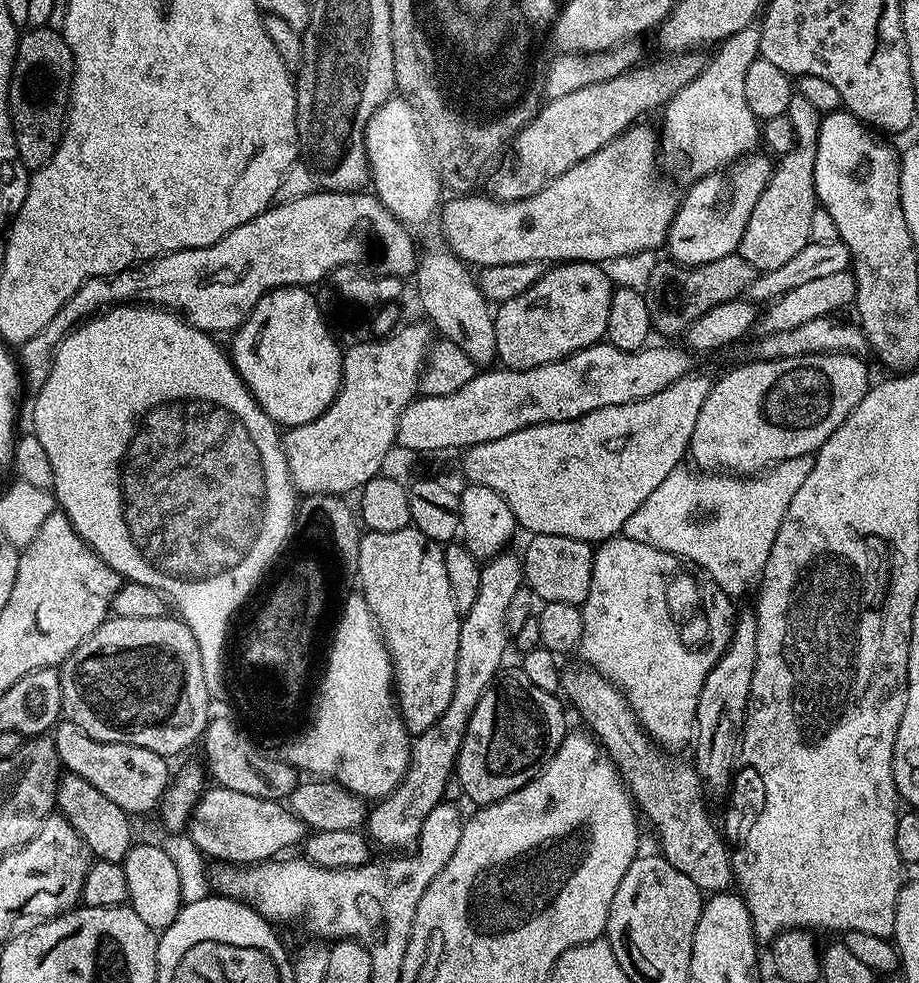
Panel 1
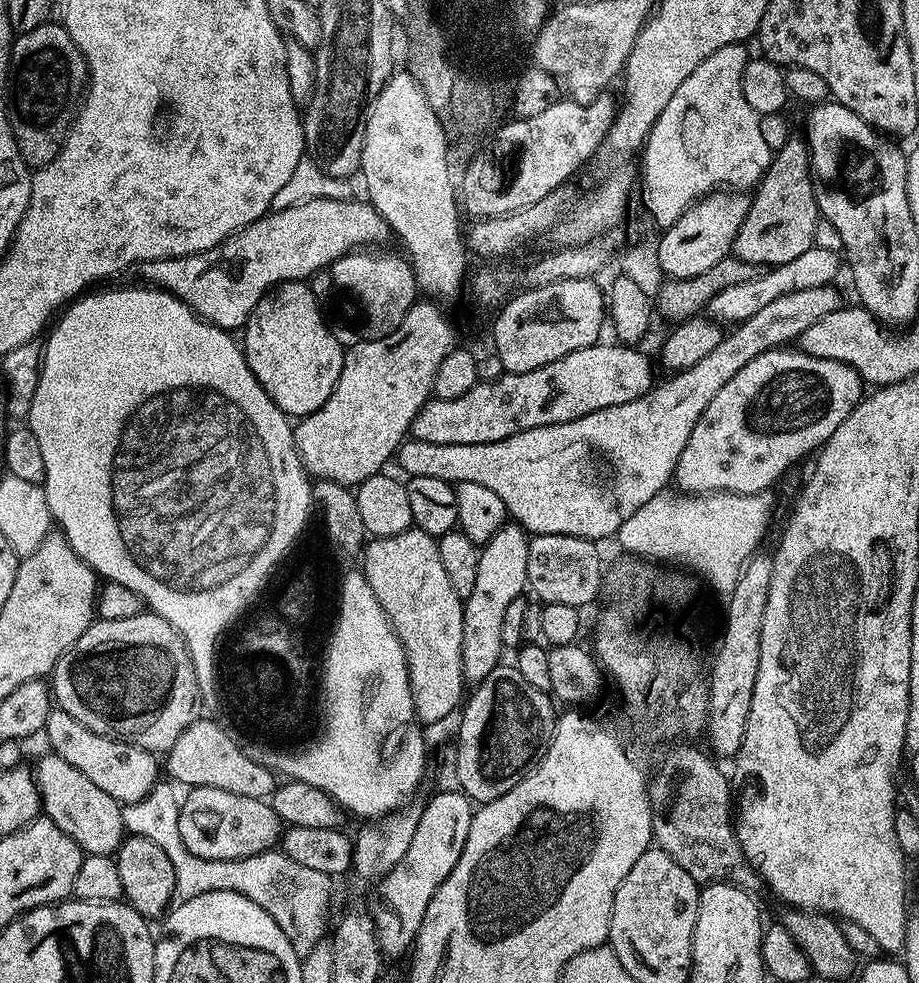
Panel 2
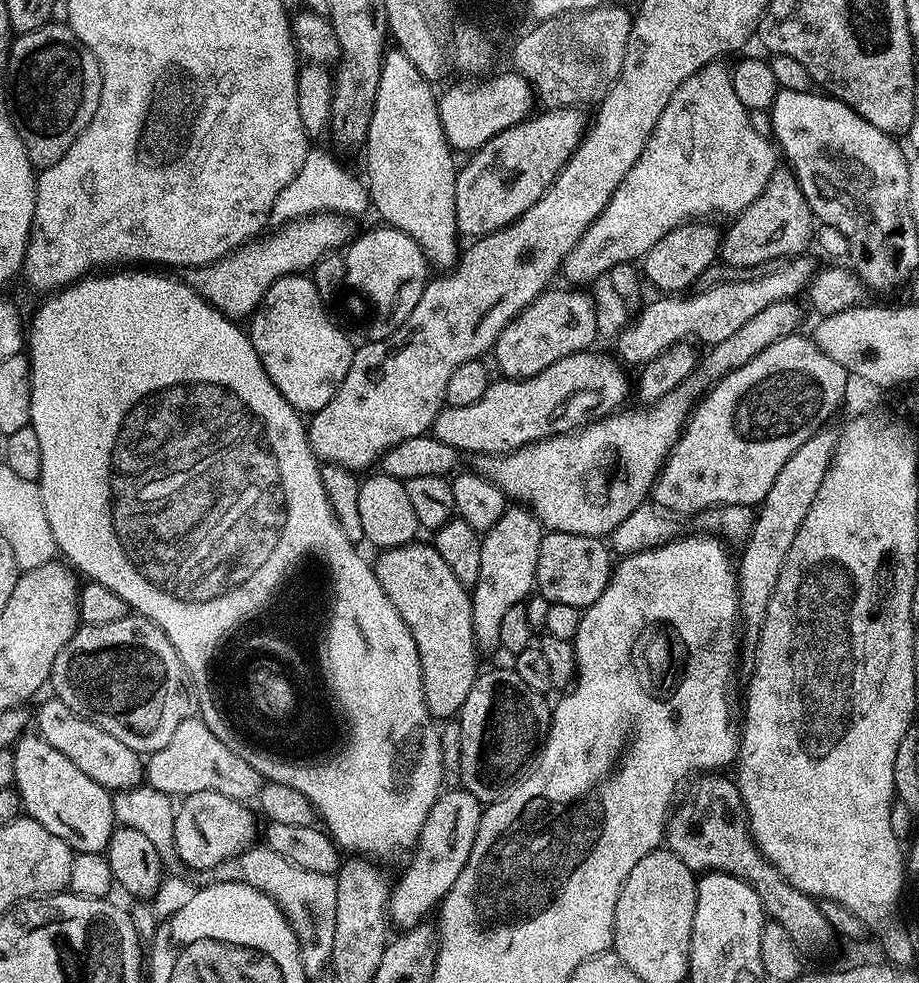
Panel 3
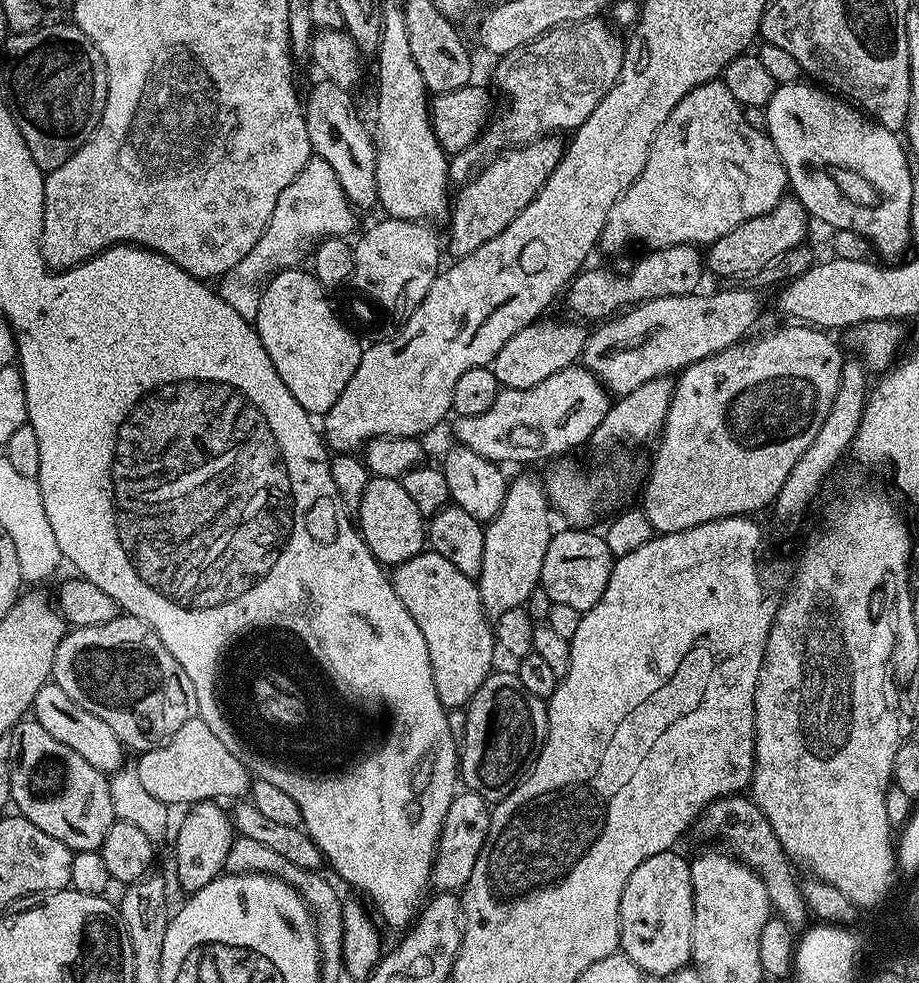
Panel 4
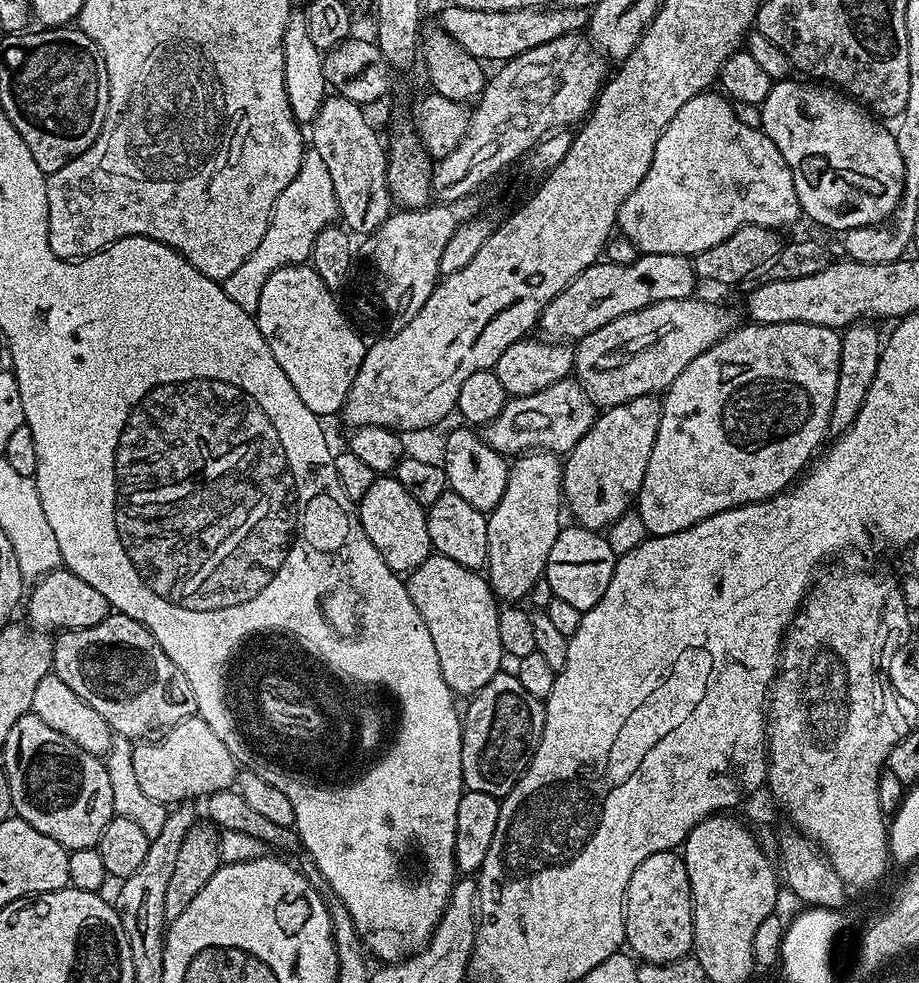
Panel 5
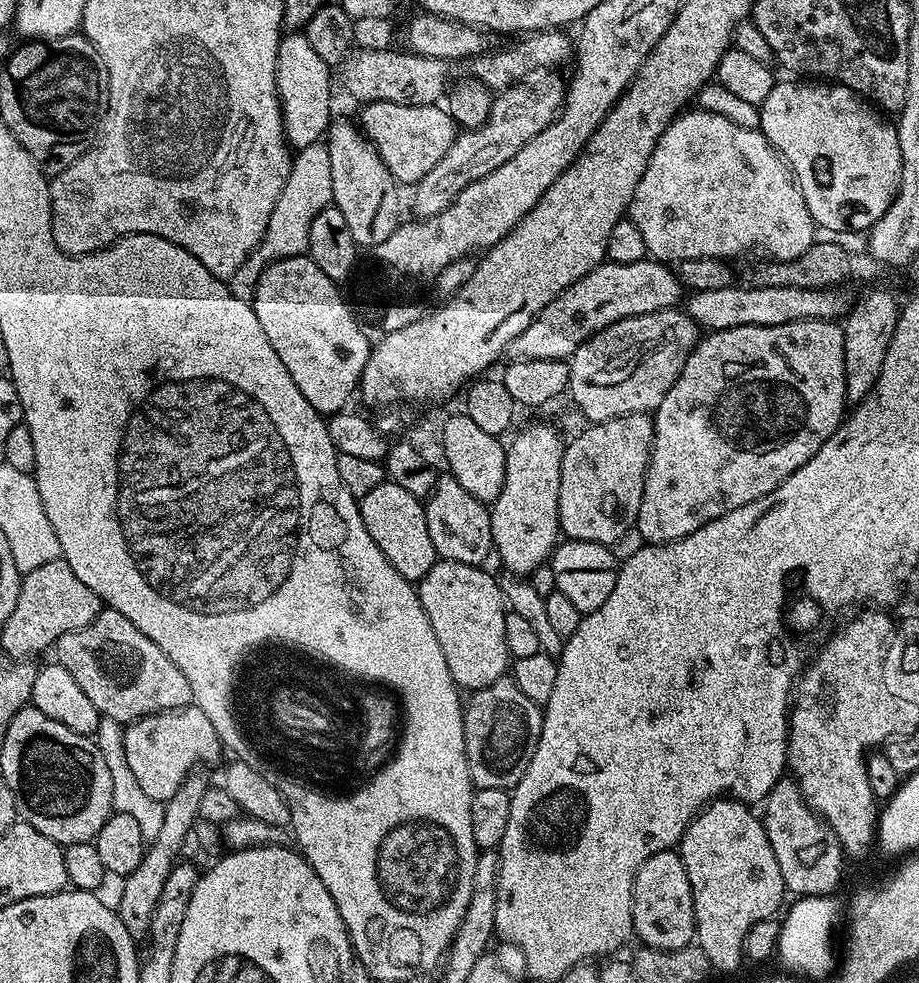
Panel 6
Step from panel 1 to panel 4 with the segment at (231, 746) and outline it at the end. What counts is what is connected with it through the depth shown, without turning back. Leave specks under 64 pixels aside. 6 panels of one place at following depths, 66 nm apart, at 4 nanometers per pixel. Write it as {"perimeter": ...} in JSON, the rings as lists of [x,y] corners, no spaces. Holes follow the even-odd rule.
{"perimeter":[[[199,718],[185,722],[167,744],[139,753],[135,761],[139,781],[153,798],[169,806],[203,804],[223,801],[223,796],[244,798],[249,795],[253,777],[246,766],[222,746],[222,742],[210,731],[210,726]]]}

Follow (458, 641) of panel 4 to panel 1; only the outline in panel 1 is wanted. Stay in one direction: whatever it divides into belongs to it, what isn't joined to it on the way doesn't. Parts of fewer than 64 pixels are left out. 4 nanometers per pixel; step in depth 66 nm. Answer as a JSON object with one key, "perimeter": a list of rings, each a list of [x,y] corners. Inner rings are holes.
{"perimeter":[[[411,526],[393,532],[365,531],[360,537],[356,568],[364,580],[366,602],[372,611],[372,617],[376,619],[376,625],[380,627],[380,634],[388,648],[388,655],[392,657],[394,691],[404,725],[412,734],[430,730],[430,726],[434,726],[434,722],[438,722],[438,718],[446,714],[446,706],[450,706],[450,698],[454,698],[454,670],[462,619],[462,614],[454,606],[454,598],[450,594],[444,548]]]}

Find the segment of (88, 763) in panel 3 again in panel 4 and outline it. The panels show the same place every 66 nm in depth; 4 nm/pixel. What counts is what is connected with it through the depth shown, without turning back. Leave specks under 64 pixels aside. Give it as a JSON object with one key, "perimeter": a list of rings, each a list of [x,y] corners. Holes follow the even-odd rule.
{"perimeter":[[[54,682],[46,683],[42,690],[34,698],[31,711],[34,718],[52,737],[58,738],[58,742],[70,746],[70,750],[75,750],[90,766],[94,766],[100,772],[113,774],[126,760],[126,749],[121,744],[118,734],[102,722],[102,718],[97,718],[95,714],[90,714],[90,710],[82,710],[78,702],[73,702],[70,697]]]}

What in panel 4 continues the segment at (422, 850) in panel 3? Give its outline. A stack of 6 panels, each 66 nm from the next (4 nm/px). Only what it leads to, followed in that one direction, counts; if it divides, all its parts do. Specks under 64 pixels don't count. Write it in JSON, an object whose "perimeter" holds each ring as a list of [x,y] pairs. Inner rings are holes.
{"perimeter":[[[467,790],[457,791],[456,796],[450,802],[450,808],[446,810],[446,818],[442,822],[440,831],[440,843],[436,849],[436,858],[432,862],[431,887],[436,892],[451,892],[463,889],[464,884],[470,878],[470,870],[474,870],[474,862],[478,862],[478,854],[486,842],[486,834],[490,830],[490,818],[492,808],[489,801],[483,800],[477,792]]]}

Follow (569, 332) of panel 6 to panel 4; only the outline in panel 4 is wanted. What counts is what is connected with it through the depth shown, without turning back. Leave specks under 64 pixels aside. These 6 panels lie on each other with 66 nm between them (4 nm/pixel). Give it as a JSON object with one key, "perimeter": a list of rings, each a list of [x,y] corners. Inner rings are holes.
{"perimeter":[[[695,244],[659,248],[657,252],[645,251],[641,256],[644,257],[636,260],[634,270],[630,270],[628,276],[619,276],[617,272],[607,267],[604,267],[605,269],[589,267],[581,271],[566,289],[568,308],[573,312],[569,313],[584,322],[589,322],[588,320],[604,322],[633,302],[652,300],[655,296],[693,295],[699,289],[696,287],[699,286],[700,279],[706,276],[705,257]]]}

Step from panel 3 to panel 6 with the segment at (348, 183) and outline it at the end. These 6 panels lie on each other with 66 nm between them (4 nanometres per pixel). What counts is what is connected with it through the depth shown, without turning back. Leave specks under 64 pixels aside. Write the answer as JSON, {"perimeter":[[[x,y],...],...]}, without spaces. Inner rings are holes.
{"perimeter":[[[317,142],[299,149],[293,155],[292,172],[286,178],[286,186],[282,186],[282,194],[278,194],[278,202],[274,202],[274,210],[270,214],[266,234],[262,234],[262,242],[226,281],[235,296],[251,301],[256,295],[260,276],[275,260],[294,258],[307,253],[311,222],[320,211],[332,204],[333,190],[334,181],[330,178],[330,154],[327,143]]]}

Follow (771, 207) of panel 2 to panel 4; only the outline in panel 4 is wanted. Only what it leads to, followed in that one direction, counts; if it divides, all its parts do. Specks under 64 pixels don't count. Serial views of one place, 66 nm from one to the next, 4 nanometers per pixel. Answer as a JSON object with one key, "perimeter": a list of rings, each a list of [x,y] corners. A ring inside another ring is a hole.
{"perimeter":[[[785,198],[761,216],[750,218],[730,234],[718,238],[715,242],[707,245],[706,248],[706,268],[709,273],[716,276],[744,276],[750,278],[762,266],[770,266],[780,256],[785,256],[790,250],[794,250],[799,244],[805,243],[804,235],[808,232],[810,217],[807,210],[795,198]]]}

